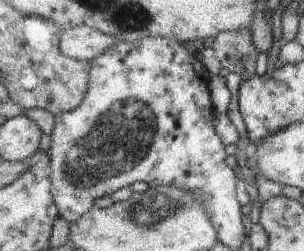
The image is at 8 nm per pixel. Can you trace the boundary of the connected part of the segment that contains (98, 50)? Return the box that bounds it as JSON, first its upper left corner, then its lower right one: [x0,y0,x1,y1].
[60,25,119,62]

